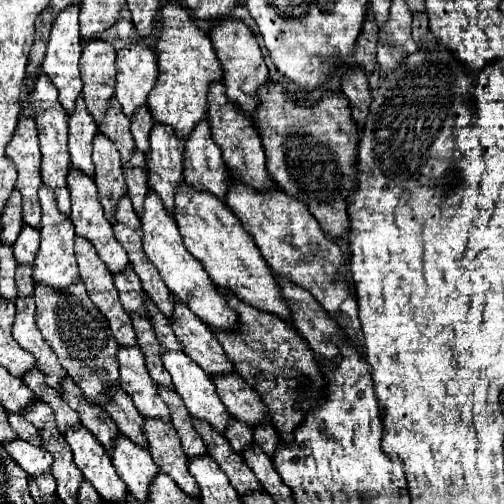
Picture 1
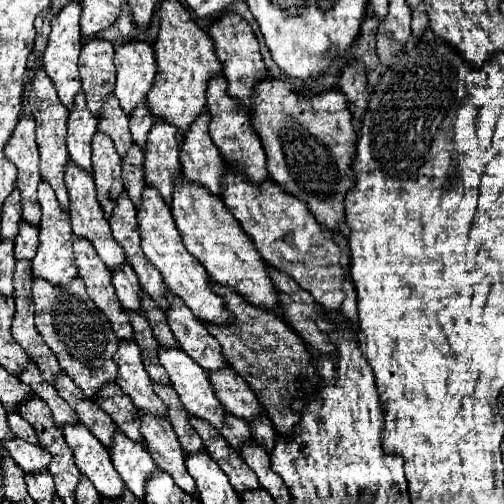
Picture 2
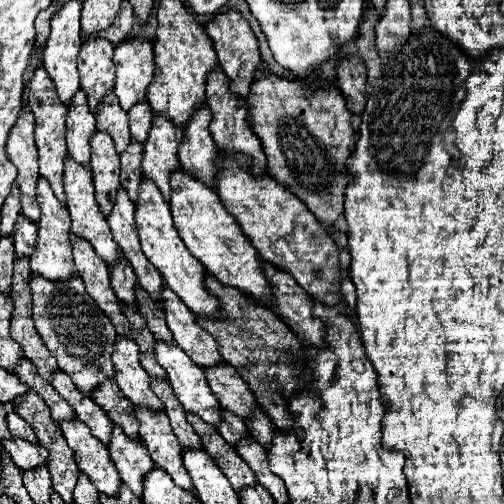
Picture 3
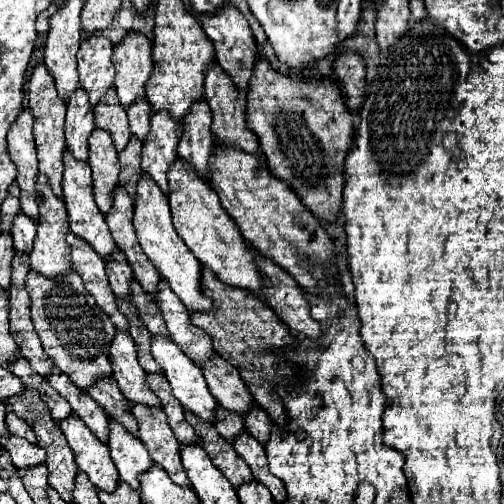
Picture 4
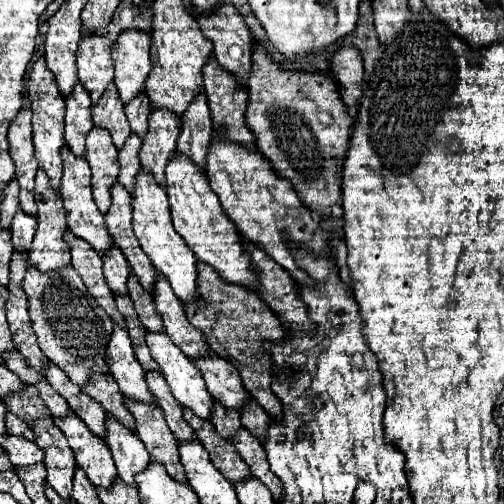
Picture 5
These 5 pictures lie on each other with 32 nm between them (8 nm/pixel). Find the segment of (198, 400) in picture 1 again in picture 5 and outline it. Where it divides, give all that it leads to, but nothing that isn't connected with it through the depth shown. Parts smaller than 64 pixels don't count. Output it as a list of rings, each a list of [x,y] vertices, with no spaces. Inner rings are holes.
[[[148,332],[146,336],[148,340],[148,348],[150,348],[150,354],[152,358],[160,364],[160,370],[174,394],[174,398],[184,406],[184,408],[190,408],[196,416],[204,418],[204,420],[210,420],[210,414],[212,414],[212,406],[214,406],[214,398],[210,396],[206,384],[204,384],[204,378],[200,376],[200,370],[196,368],[196,364],[184,356],[184,352],[166,336],[166,334],[156,334],[156,332]]]

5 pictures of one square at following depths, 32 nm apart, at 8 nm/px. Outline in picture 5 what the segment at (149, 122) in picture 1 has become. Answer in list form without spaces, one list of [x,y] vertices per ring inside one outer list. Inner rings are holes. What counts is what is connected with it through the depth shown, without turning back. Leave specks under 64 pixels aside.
[[[146,94],[136,96],[136,100],[132,100],[126,106],[126,116],[128,116],[130,128],[140,138],[144,138],[144,134],[148,132],[148,116],[150,116],[150,112],[152,112],[152,108],[150,108],[150,102],[148,102]]]

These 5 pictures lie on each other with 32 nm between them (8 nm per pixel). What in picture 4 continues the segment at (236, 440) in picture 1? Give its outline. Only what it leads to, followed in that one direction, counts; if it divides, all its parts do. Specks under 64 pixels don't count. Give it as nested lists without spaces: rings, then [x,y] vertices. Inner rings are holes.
[[[218,406],[216,416],[218,416],[218,420],[216,420],[216,430],[218,430],[218,434],[220,434],[224,440],[234,442],[242,432],[246,432],[244,420],[242,420],[242,416],[238,416],[236,412],[230,412],[230,410],[224,410],[224,408]]]

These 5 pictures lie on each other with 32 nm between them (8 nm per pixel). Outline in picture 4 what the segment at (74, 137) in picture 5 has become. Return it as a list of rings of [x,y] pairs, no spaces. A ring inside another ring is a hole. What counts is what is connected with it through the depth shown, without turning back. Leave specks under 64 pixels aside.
[[[78,88],[68,100],[66,144],[78,162],[88,162],[88,136],[94,130],[94,114],[86,90]]]

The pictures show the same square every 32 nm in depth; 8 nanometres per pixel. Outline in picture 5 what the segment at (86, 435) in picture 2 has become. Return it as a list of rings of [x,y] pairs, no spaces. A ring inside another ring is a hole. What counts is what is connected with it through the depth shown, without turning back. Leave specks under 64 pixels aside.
[[[74,412],[64,418],[56,418],[54,424],[68,438],[68,444],[74,450],[76,464],[86,472],[90,482],[98,488],[112,488],[118,472],[106,442],[92,434]]]

